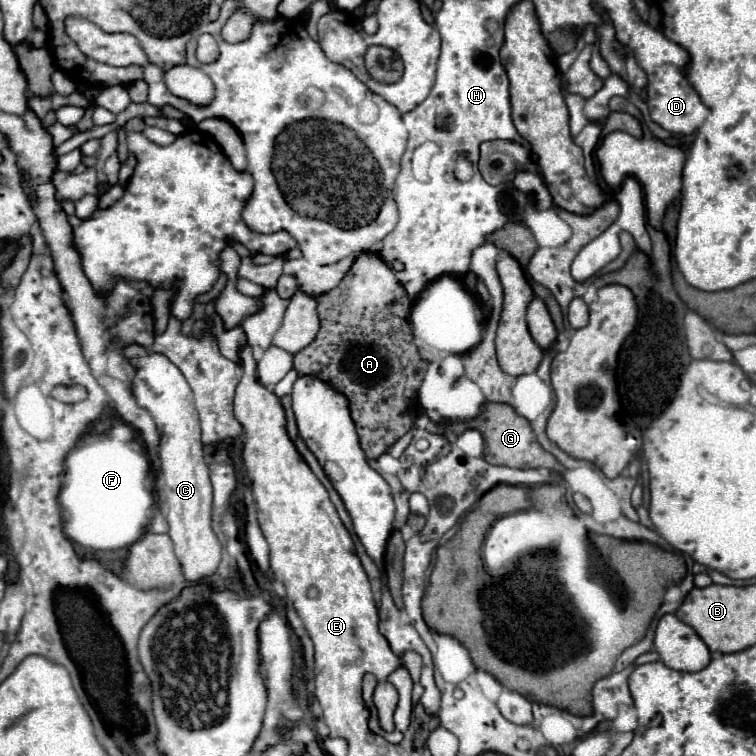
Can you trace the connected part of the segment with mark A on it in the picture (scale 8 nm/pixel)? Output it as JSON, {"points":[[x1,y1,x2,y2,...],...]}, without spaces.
{"points":[[370,252,356,254,354,266,340,282,340,286,318,296,316,302,320,314,320,330,316,338,310,342,310,346,302,348,294,356,294,370,298,372,298,376,320,378,322,382,330,384,336,392,348,398,350,414,360,436,360,446,366,458,374,460,412,428,412,418,410,414,406,414,406,410,412,402,412,396,420,388,428,368,428,362,420,358,412,342,412,330,408,326,412,302,408,300,402,284,394,276,394,270]]}

